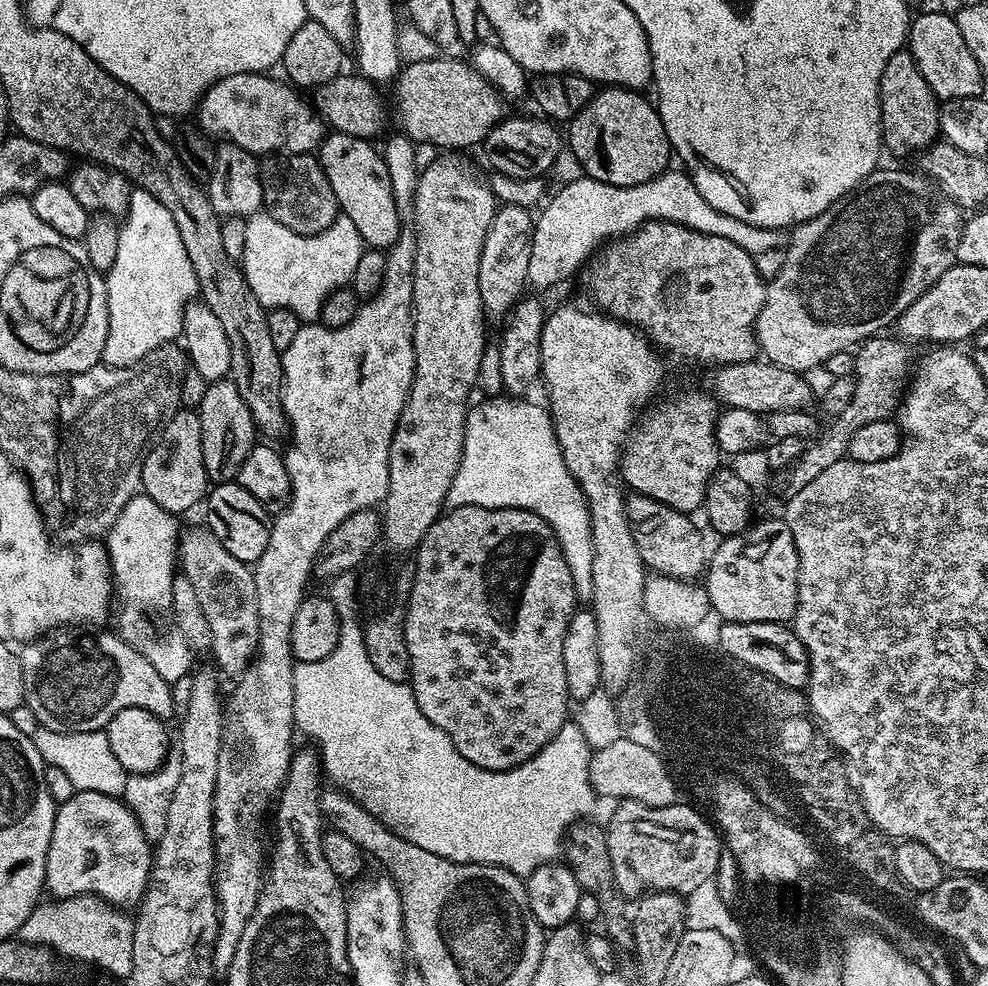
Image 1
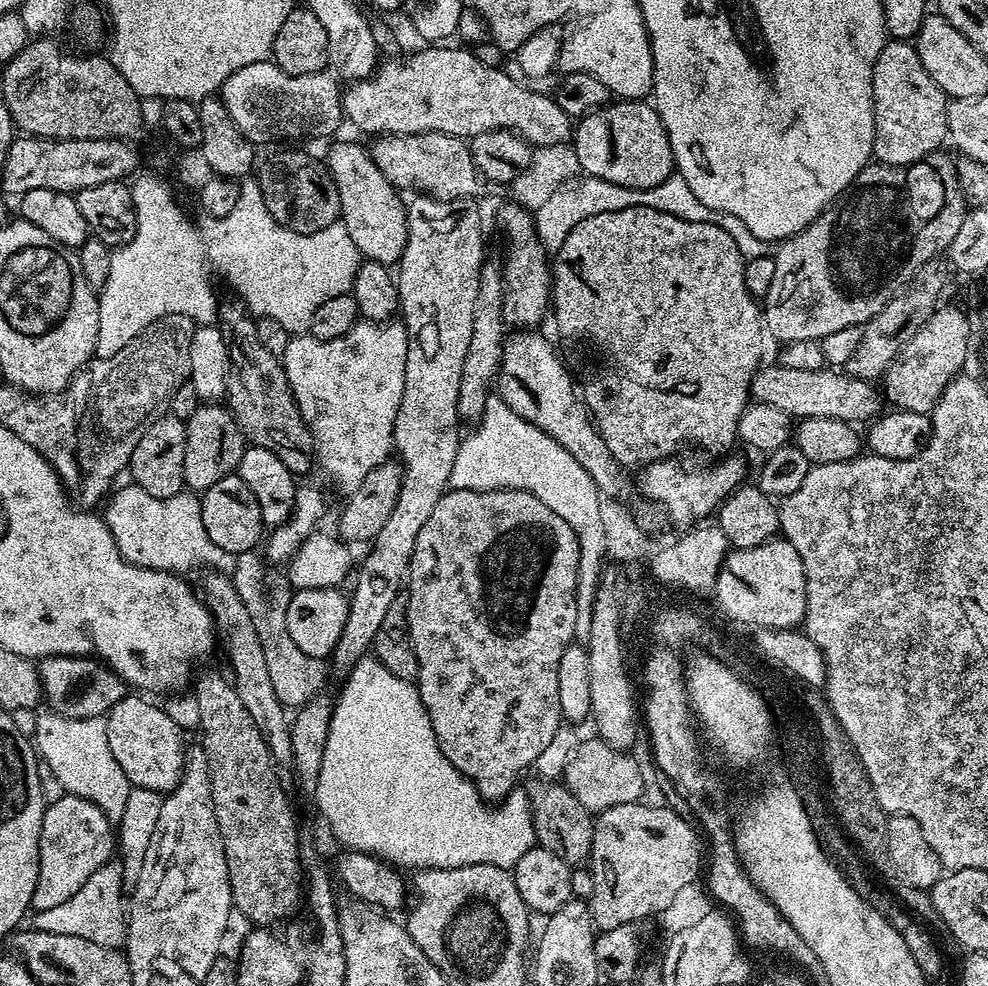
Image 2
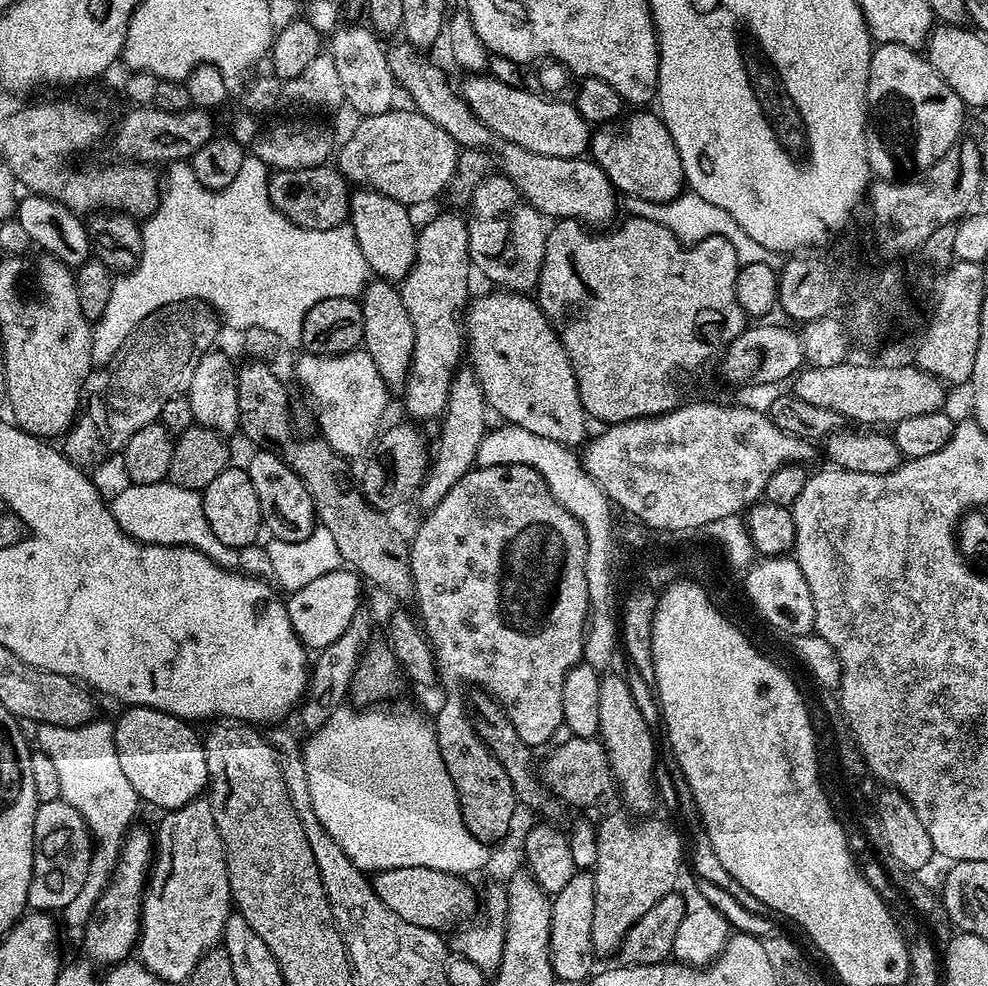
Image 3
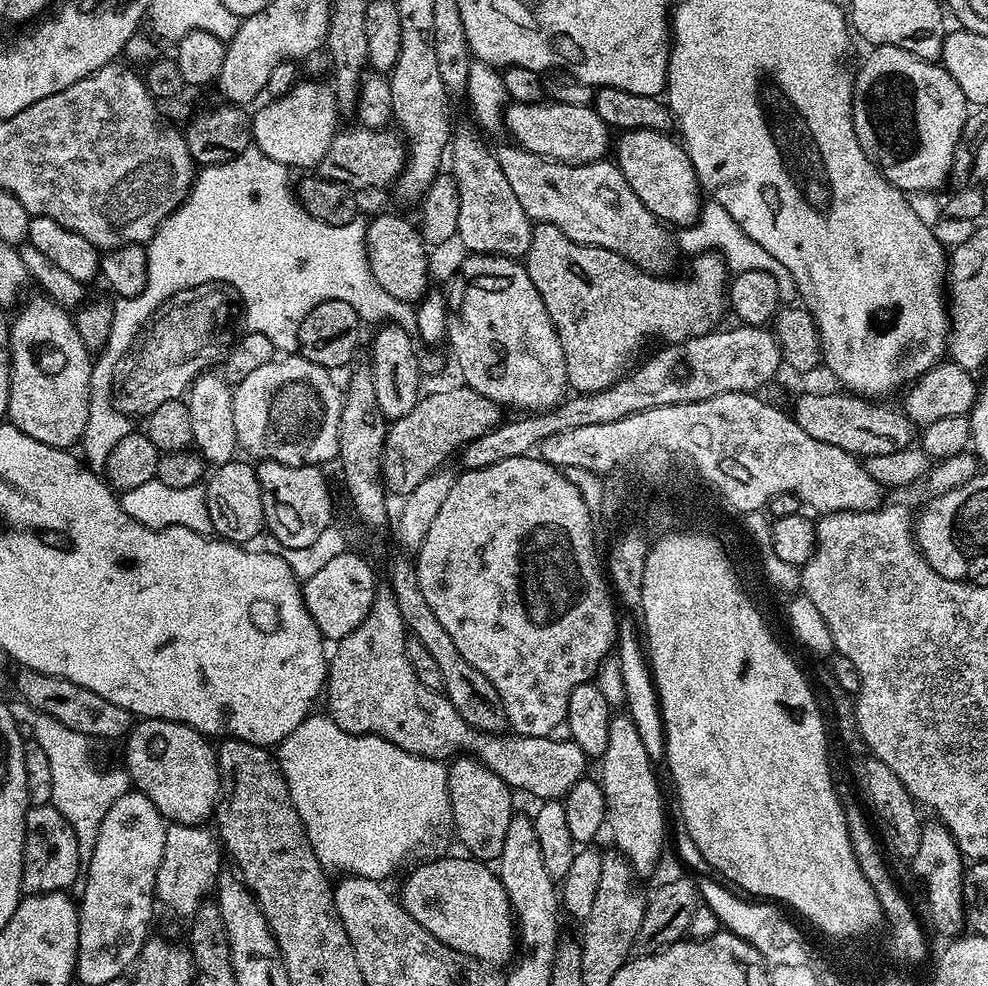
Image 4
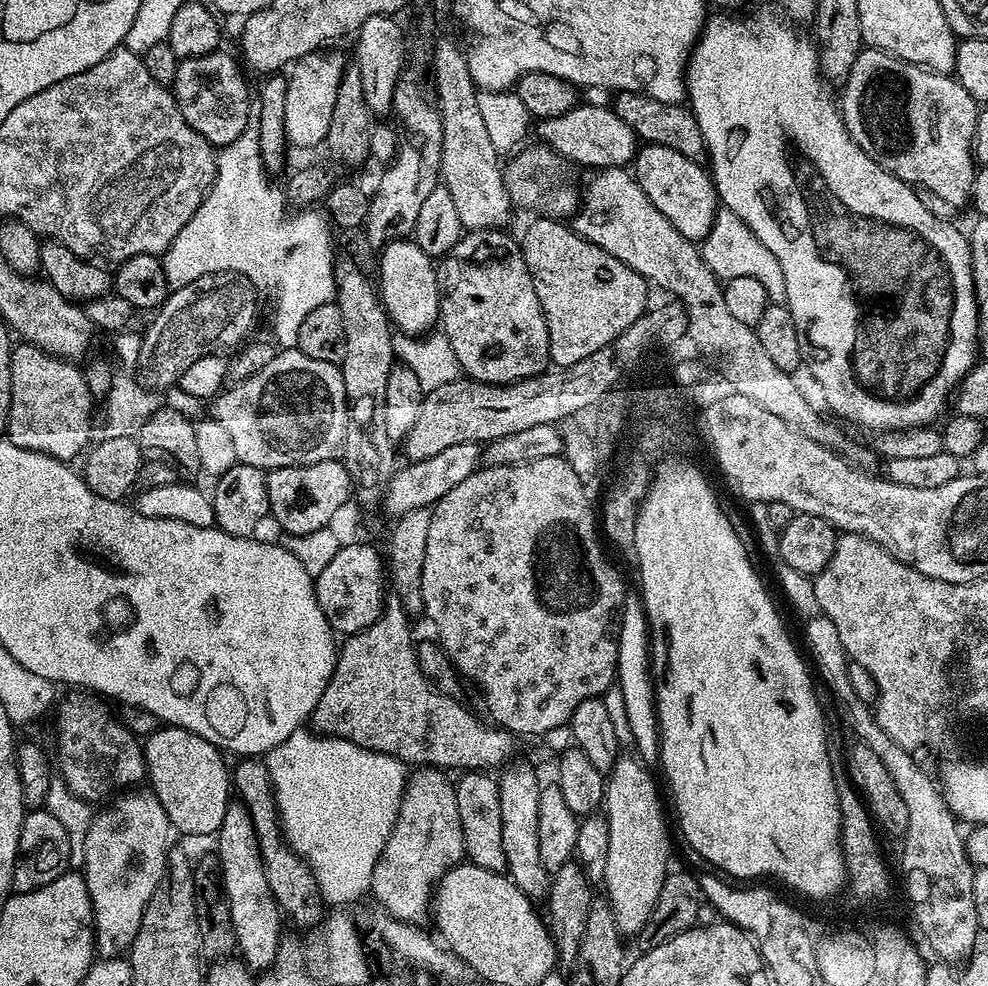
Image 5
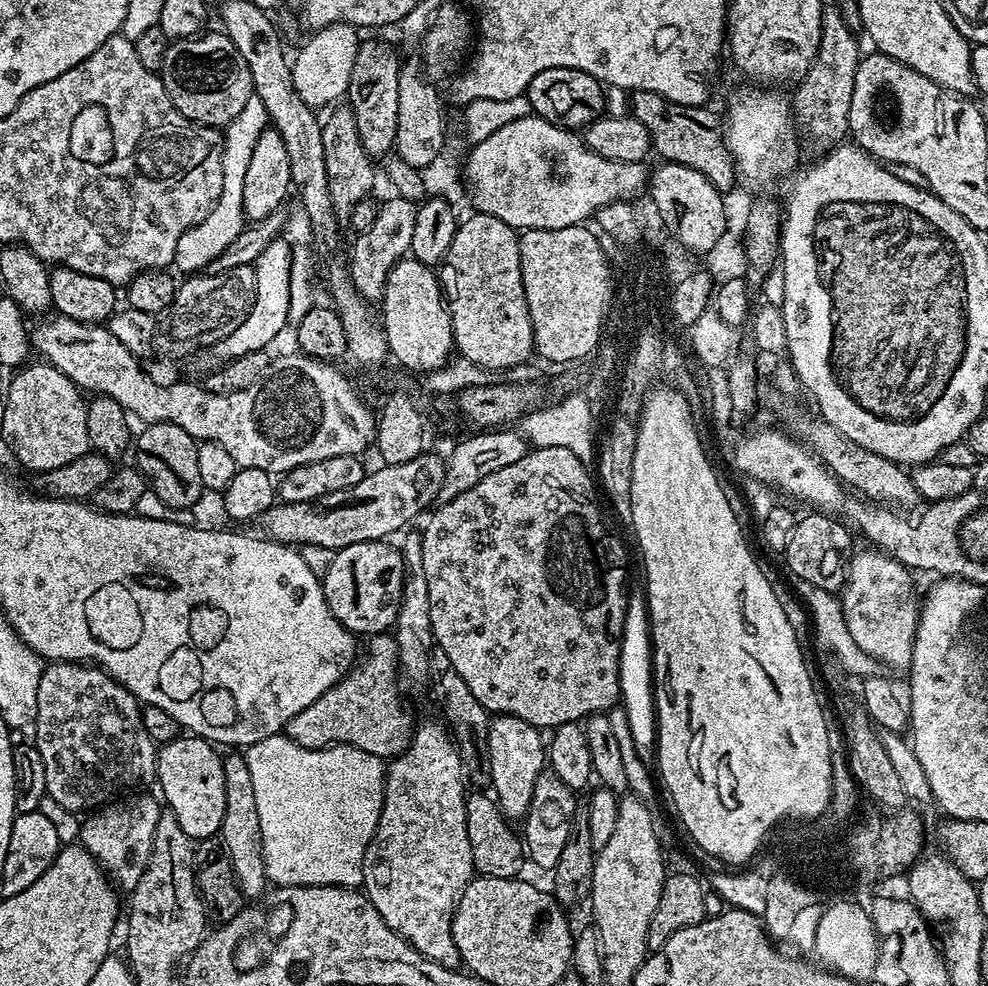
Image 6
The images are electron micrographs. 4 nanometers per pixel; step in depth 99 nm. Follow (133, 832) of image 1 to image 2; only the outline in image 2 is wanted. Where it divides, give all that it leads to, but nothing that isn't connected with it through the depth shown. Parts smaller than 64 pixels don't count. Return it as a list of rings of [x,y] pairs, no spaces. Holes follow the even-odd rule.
[[[64,795],[58,802],[47,805],[42,818],[40,835],[40,869],[34,890],[32,908],[36,912],[50,910],[66,902],[94,874],[96,870],[113,859],[118,848],[114,824],[86,798]]]

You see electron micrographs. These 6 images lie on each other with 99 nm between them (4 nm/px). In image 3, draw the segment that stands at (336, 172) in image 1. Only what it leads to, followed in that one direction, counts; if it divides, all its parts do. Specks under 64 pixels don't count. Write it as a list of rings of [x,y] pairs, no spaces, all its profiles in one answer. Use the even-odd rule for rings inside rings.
[[[360,188],[351,193],[348,202],[348,220],[358,238],[358,250],[366,258],[369,273],[379,279],[403,281],[416,261],[417,225],[412,225],[409,205],[398,202],[372,188]]]

